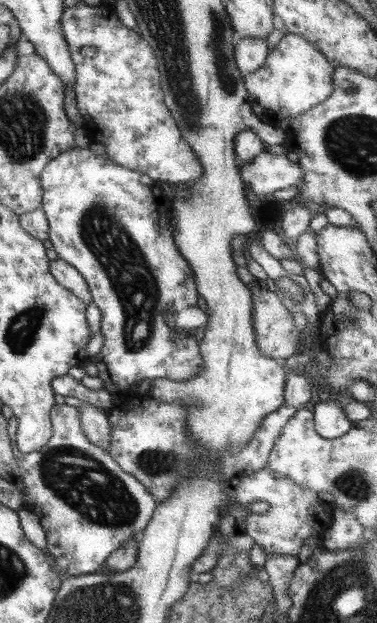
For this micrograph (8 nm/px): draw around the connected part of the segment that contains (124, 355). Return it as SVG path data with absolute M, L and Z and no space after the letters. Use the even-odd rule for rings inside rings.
M75 144L70 150L61 152L57 158L51 160L43 170L40 176L40 184L43 188L42 206L45 215L47 215L47 221L49 221L48 238L53 244L53 250L57 252L58 259L65 260L65 263L71 264L83 277L85 281L89 283L89 291L91 291L91 302L95 303L99 309L101 309L101 326L100 331L104 338L101 351L95 357L95 363L99 370L99 378L105 382L104 389L117 396L120 392L127 393L131 390L131 386L135 387L135 384L143 382L143 380L162 379L169 381L187 381L187 379L193 377L193 375L201 371L201 358L200 349L198 348L198 337L196 334L193 338L184 338L183 336L177 337L177 328L169 326L169 320L165 316L175 316L177 312L185 310L185 308L191 308L191 306L197 306L197 284L195 284L195 276L189 267L189 264L183 259L175 244L175 238L173 238L173 228L169 224L169 213L172 209L173 198L164 193L162 185L158 180L141 174L141 172L135 172L133 170L122 168L119 164L113 163L106 154L97 154L91 150L90 145L85 148L79 148Z

